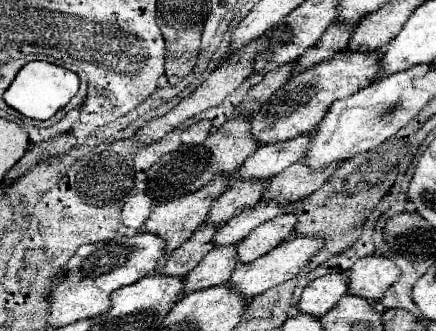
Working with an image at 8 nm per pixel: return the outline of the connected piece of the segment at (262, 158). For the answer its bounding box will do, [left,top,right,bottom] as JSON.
[238,135,310,181]

